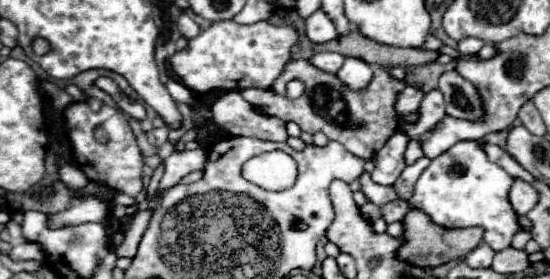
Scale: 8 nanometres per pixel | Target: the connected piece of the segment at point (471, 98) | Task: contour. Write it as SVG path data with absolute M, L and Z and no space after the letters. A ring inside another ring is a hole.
M456 70L440 76L440 92L446 100L446 114L470 122L478 122L484 116L482 98L472 82L462 78Z

